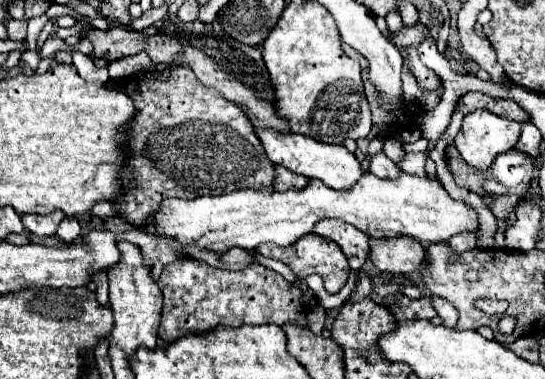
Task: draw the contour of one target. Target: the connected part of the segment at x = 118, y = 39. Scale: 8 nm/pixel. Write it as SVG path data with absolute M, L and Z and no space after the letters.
M167 17L163 21L157 21L153 23L151 27L143 29L143 31L125 31L123 27L113 27L103 33L103 31L89 31L87 35L91 41L93 41L93 47L95 51L91 53L93 57L103 57L107 55L109 61L113 59L119 59L119 57L125 57L125 55L137 55L139 51L147 51L149 57L155 61L155 63L171 63L175 59L177 53L181 53L181 65L189 65L193 69L193 73L197 75L197 79L205 85L205 87L211 87L215 91L219 91L227 101L233 101L237 103L245 115L251 119L251 123L259 129L277 129L279 133L291 133L289 125L287 125L287 119L285 117L279 117L277 113L277 107L275 107L275 89L271 85L271 79L269 79L269 73L267 73L267 67L265 67L265 61L263 61L263 55L257 47L249 47L249 45L243 45L239 41L235 41L233 37L227 37L227 33L219 27L205 27L201 21L193 21L193 23L179 23L177 17Z

